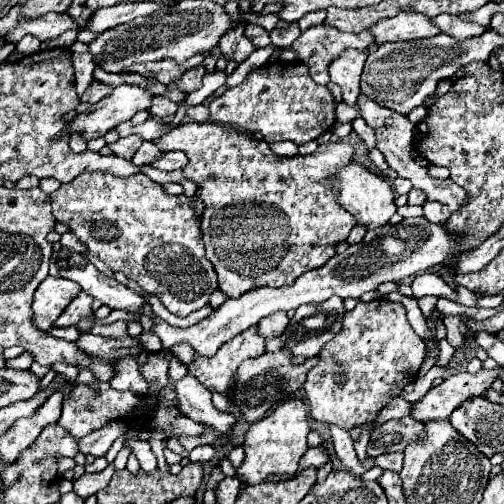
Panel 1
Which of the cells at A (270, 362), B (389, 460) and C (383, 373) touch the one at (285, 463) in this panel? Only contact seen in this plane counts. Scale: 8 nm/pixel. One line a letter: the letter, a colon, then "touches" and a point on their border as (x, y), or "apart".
A: touches (287, 400)
B: apart
C: touches (307, 406)

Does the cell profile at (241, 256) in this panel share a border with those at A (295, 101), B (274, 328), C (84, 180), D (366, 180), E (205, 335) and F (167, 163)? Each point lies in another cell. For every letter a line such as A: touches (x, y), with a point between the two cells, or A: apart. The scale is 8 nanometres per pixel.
A: touches (223, 123)
B: apart
C: touches (203, 242)
D: touches (343, 206)
E: touches (284, 285)
F: touches (181, 151)

